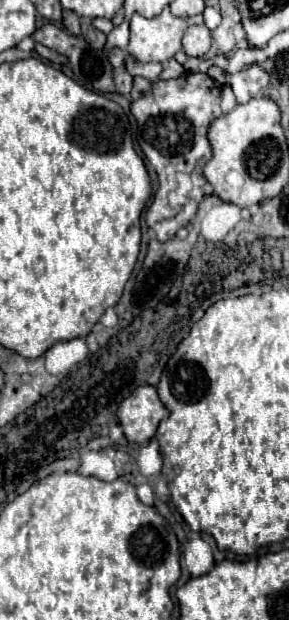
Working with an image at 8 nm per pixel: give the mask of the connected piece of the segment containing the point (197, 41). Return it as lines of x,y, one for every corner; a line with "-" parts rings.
189,25
183,35
183,51
189,57
203,57
211,47
211,31
205,25

